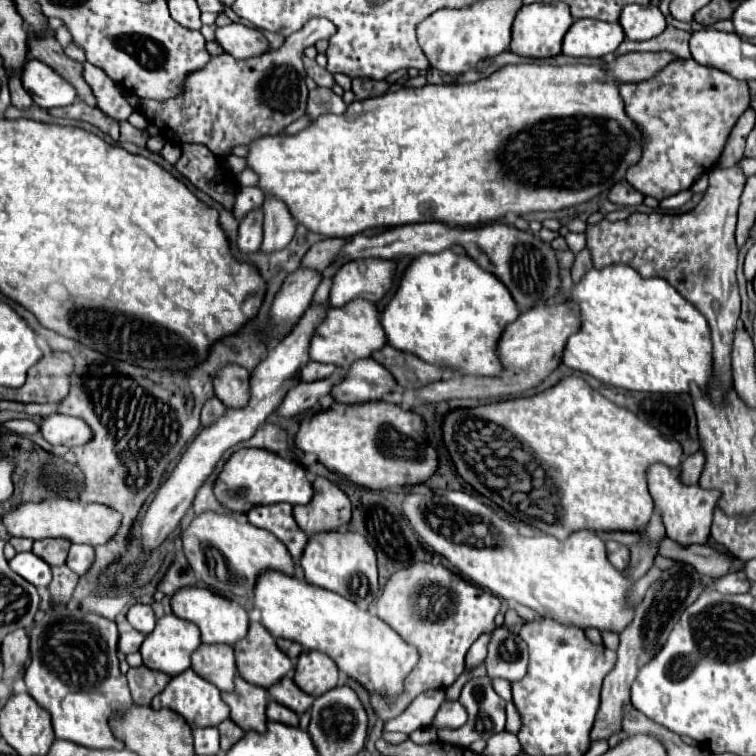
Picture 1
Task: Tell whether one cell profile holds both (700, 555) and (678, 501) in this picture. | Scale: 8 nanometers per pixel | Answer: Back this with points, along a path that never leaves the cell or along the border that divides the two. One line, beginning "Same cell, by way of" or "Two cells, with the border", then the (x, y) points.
Two cells, with the border (666, 536), (670, 537), (671, 539), (674, 539), (675, 541), (678, 541), (681, 545), (706, 544)

